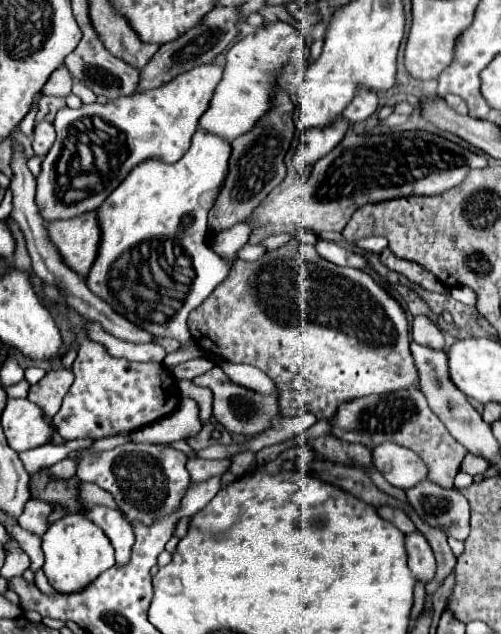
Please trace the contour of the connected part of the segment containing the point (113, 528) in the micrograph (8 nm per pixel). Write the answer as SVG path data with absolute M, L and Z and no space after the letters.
M93 506L93 508L85 508L85 516L95 522L111 540L113 548L115 548L115 558L117 564L123 566L125 562L129 562L131 556L131 546L133 546L133 530L129 526L129 522L125 520L125 516L121 512L113 512L107 506Z

